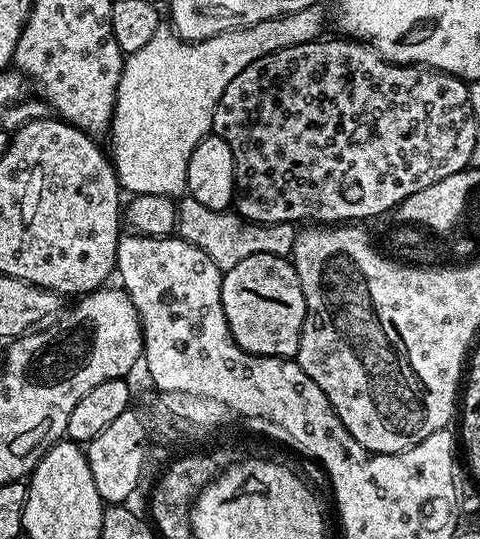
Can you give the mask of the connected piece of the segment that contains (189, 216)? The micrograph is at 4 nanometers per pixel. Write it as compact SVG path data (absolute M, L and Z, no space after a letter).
M188 195L178 202L176 230L182 240L199 247L222 271L235 267L243 259L255 254L275 254L276 257L284 258L290 256L299 232L294 222L263 225L246 221L238 214L205 207Z

